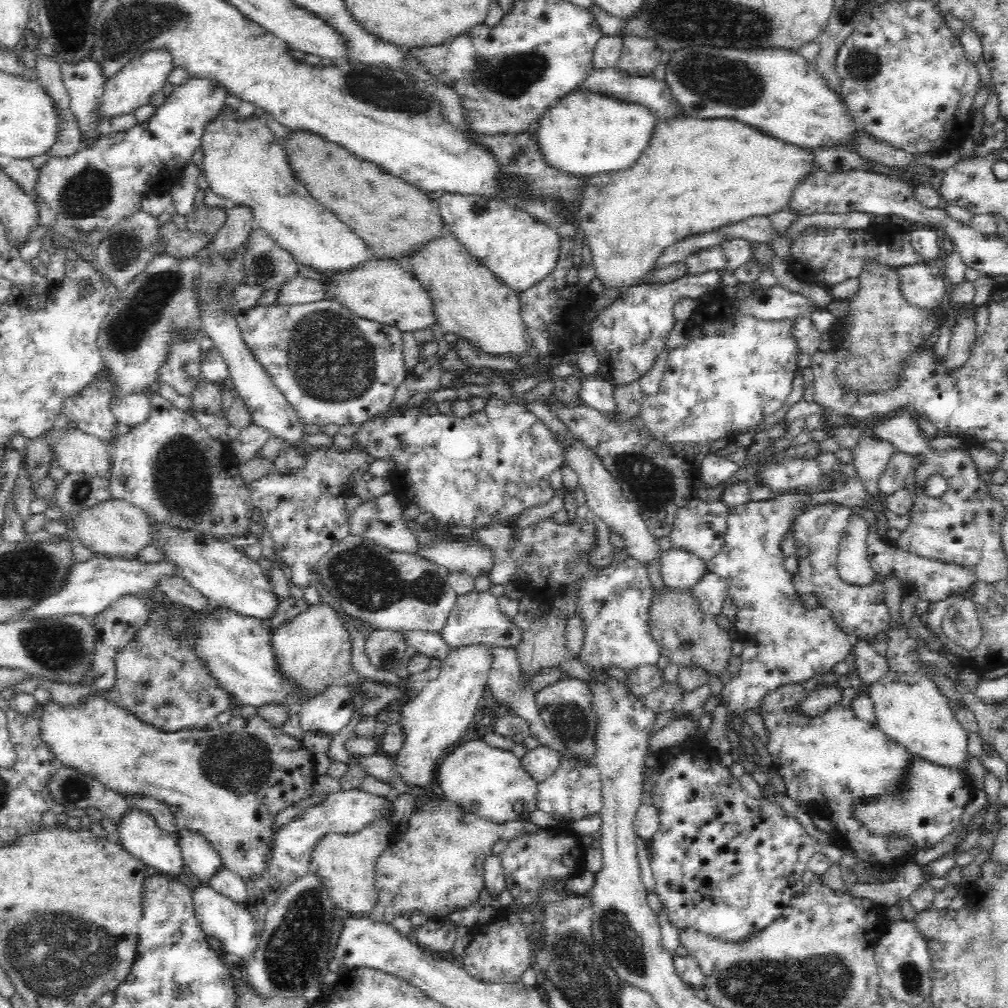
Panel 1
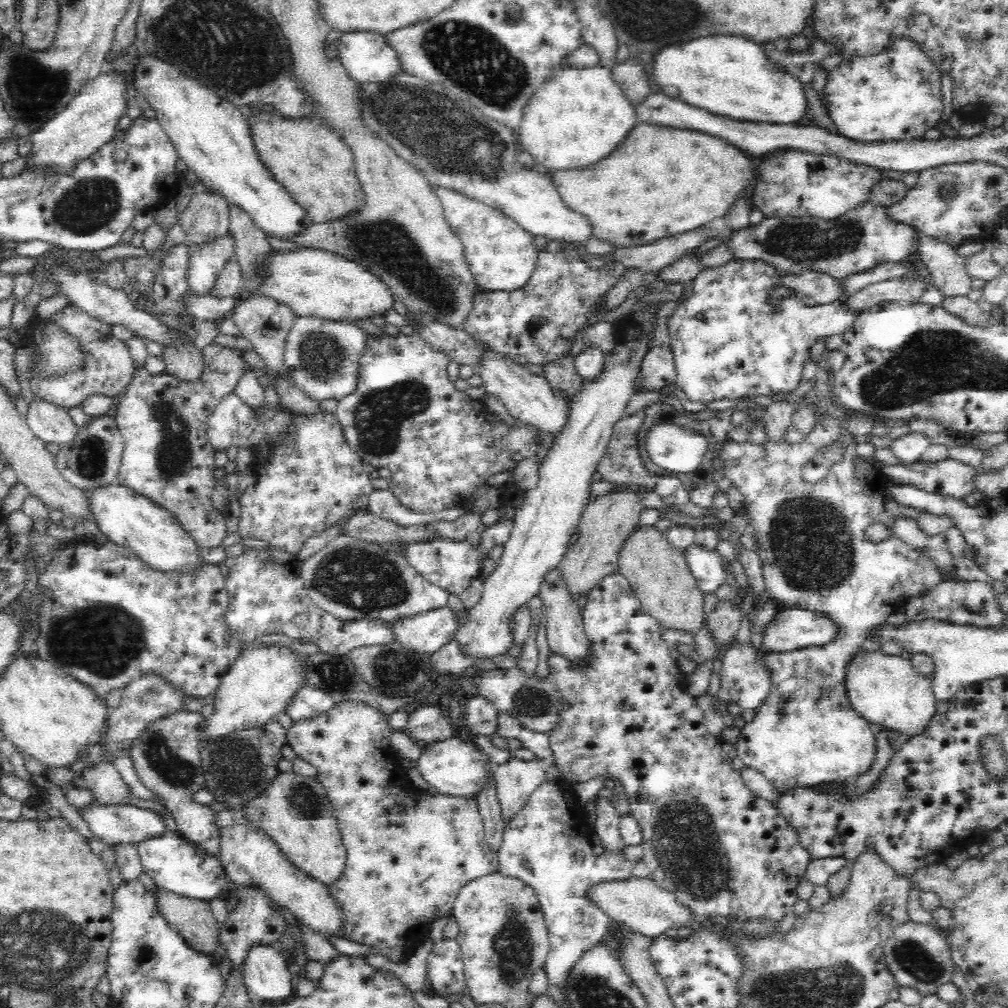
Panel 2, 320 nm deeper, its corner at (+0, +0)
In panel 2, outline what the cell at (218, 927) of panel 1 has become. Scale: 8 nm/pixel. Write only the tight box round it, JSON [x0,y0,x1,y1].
[241,943,295,1004]

